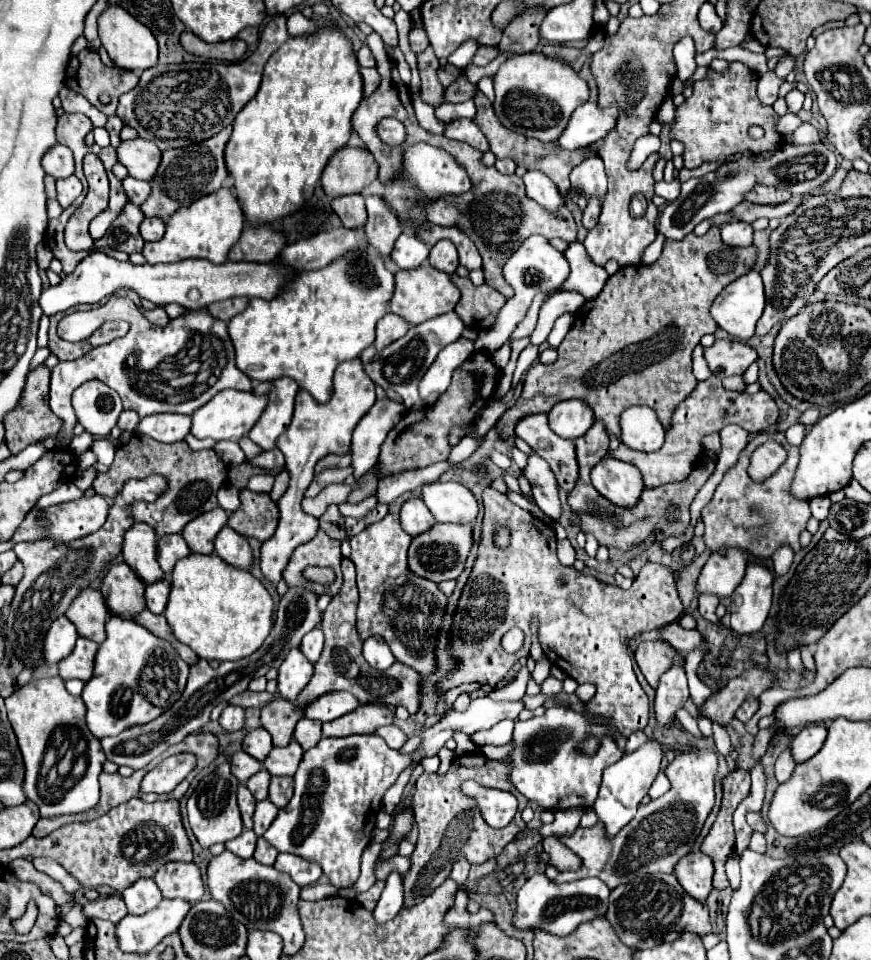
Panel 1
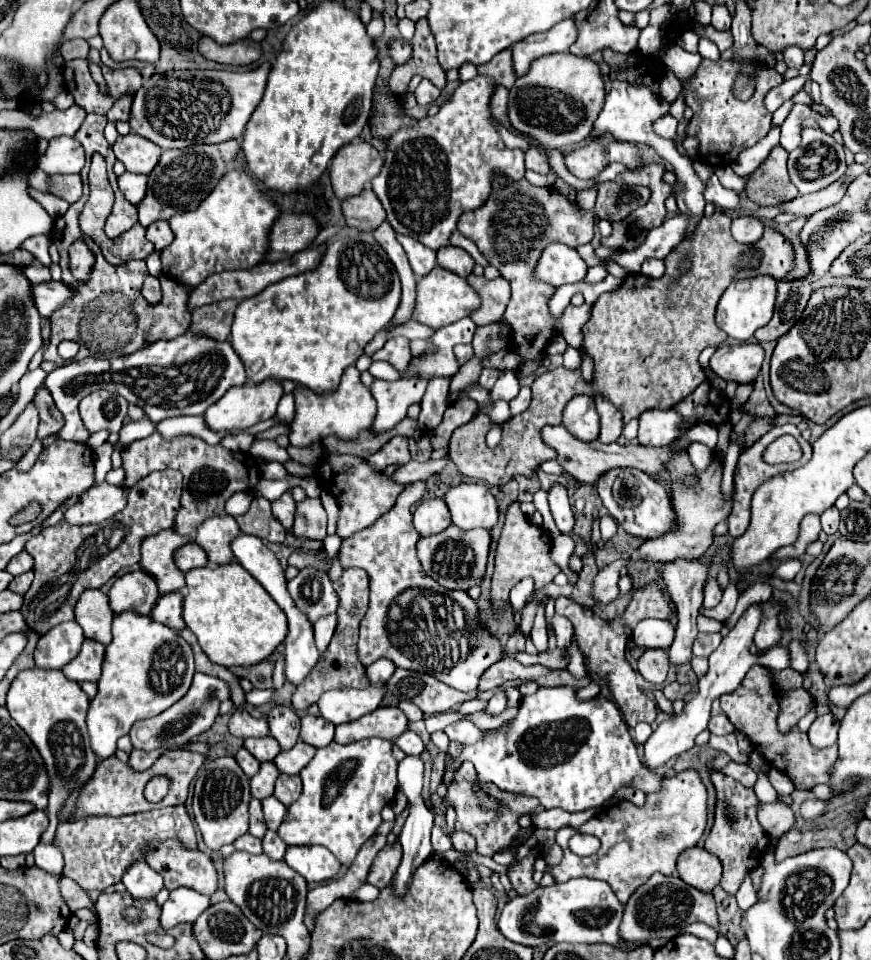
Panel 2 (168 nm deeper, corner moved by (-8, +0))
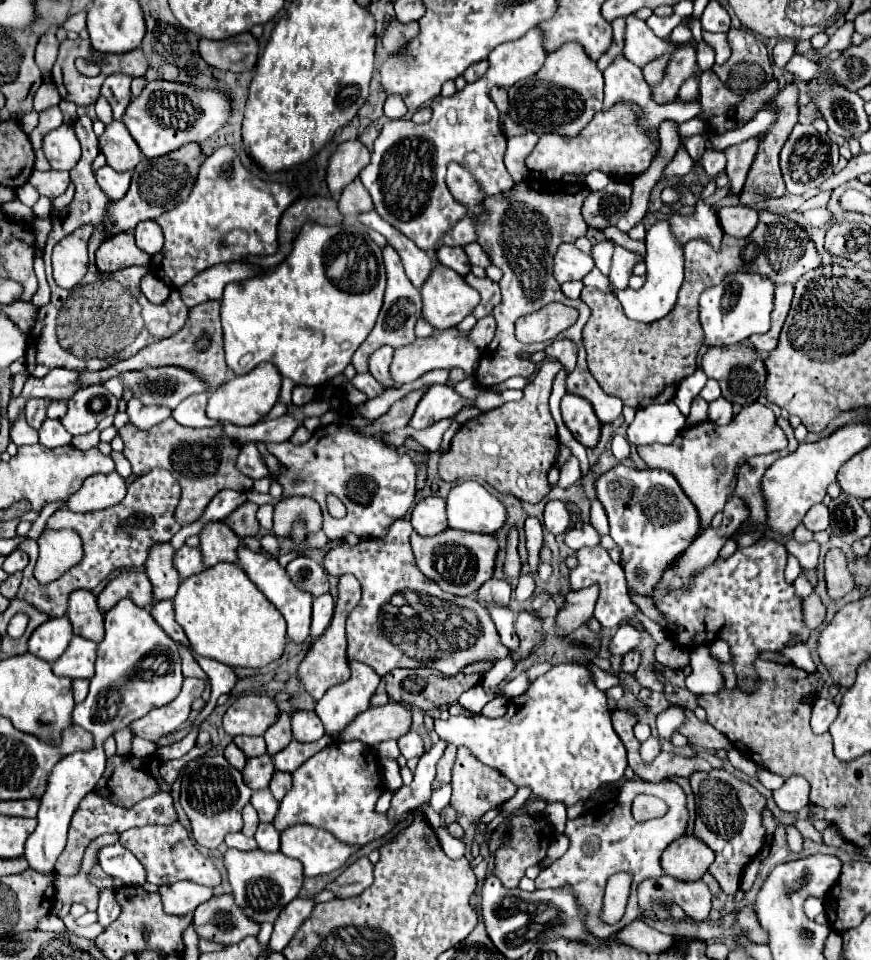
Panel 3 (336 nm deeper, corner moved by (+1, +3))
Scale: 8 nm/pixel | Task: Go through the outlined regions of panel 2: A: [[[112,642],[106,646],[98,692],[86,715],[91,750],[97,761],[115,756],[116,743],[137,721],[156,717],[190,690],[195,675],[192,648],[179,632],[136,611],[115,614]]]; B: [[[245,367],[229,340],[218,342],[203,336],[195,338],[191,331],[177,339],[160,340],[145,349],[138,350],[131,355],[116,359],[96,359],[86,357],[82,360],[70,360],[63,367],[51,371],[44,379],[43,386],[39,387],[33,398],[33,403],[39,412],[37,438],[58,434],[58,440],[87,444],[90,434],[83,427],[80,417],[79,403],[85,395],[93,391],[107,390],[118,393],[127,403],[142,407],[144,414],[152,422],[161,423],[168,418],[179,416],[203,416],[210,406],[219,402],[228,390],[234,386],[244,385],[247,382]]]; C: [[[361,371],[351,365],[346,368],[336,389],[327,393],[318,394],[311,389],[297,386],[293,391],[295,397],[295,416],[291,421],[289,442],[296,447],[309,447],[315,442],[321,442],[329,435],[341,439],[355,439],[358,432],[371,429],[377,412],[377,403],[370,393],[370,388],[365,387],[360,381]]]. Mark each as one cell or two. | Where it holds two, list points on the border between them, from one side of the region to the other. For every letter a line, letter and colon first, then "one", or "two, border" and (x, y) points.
A: one
B: two, border (42, 386), (63, 416), (64, 424), (58, 433)
C: one

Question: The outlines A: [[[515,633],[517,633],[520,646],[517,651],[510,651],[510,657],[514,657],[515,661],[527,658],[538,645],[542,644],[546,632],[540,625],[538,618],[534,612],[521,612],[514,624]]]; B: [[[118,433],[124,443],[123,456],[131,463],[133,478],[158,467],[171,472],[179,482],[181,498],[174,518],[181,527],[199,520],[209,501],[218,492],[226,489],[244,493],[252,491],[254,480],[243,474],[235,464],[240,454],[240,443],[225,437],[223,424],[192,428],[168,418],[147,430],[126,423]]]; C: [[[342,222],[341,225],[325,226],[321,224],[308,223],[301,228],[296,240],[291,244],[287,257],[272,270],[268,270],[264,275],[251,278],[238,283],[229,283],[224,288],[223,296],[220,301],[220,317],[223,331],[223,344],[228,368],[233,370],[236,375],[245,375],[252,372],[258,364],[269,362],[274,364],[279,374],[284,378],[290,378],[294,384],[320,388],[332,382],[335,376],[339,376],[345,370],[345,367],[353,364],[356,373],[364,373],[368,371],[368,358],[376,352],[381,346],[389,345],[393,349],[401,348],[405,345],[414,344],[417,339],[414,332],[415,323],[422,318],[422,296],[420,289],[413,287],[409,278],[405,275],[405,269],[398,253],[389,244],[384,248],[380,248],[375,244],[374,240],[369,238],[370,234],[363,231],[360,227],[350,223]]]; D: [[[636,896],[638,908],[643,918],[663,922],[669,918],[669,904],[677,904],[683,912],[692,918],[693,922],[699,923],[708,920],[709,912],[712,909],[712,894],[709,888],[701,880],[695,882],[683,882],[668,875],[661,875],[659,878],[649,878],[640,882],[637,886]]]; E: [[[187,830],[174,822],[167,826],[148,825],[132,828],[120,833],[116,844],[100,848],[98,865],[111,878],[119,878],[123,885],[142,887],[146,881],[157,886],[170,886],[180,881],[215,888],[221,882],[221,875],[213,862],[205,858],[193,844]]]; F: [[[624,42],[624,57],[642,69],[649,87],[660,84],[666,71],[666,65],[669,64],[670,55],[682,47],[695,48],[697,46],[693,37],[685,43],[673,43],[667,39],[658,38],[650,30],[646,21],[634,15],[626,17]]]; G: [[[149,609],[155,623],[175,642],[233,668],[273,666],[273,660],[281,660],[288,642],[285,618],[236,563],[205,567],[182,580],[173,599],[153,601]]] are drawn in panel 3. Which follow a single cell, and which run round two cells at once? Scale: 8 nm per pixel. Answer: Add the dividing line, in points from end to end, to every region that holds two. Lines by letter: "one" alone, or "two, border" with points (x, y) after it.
A: one
B: one
C: two, border (382, 249), (381, 254), (386, 276), (383, 301), (374, 326), (354, 350), (350, 362)
D: one
E: two, border (118, 840), (140, 862), (145, 870), (146, 880)
F: two, border (669, 55), (663, 54), (656, 57), (642, 69)
G: two, border (172, 599), (174, 619), (184, 632), (188, 645)

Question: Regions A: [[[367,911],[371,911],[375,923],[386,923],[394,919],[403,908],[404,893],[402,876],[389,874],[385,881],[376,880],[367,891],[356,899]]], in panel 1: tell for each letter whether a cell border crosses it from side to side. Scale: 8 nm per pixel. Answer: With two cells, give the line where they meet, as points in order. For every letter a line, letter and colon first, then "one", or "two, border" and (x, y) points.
A: two, border (385, 881), (377, 903), (371, 912)

